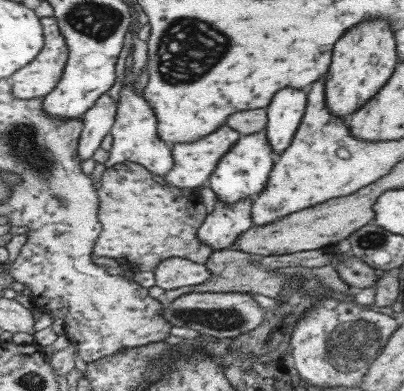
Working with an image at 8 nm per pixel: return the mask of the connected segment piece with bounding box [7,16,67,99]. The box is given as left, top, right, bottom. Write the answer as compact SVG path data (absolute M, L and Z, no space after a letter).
M54 16L42 17L43 46L28 65L8 77L9 94L19 99L42 98L55 88L67 62L67 45Z

